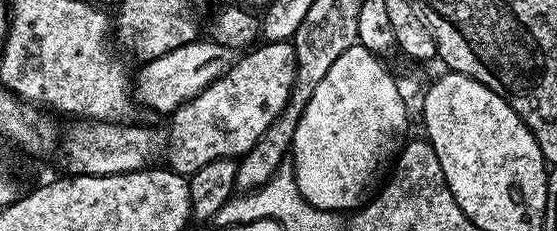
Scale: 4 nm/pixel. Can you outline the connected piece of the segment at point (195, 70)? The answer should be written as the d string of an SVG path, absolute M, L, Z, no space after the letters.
M198 39L179 46L159 58L148 60L133 83L133 93L138 101L164 115L171 114L183 103L191 100L217 80L232 66L237 58L234 48L223 46L212 39Z

